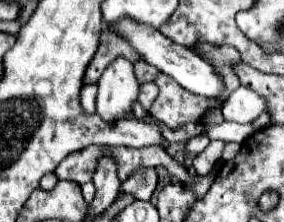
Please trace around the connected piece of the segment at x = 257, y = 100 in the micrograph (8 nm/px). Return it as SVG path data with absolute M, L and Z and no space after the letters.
M238 87L222 105L224 119L236 123L252 123L264 111L266 101L262 101L262 97L258 97L252 89L246 87Z

